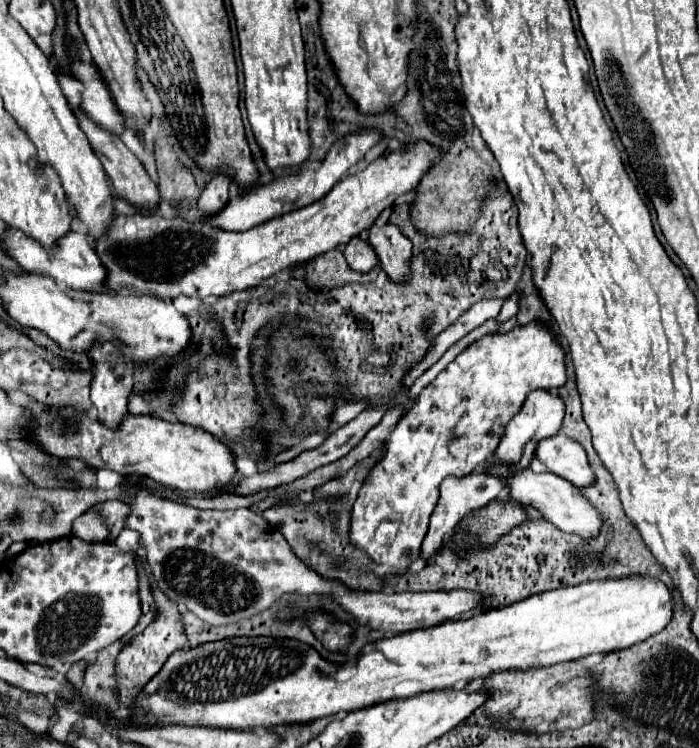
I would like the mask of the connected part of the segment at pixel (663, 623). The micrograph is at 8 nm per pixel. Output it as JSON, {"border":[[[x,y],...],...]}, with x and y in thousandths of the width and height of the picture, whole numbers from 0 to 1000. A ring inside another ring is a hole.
{"border":[[[900,769],[888,774],[837,777],[817,785],[800,785],[791,790],[760,795],[725,811],[682,820],[671,828],[639,830],[617,841],[599,841],[577,846],[559,854],[545,854],[519,865],[511,884],[496,889],[476,889],[456,878],[456,873],[419,854],[393,852],[339,852],[308,860],[293,860],[270,870],[250,870],[233,894],[207,916],[193,934],[190,964],[202,969],[222,967],[256,967],[256,969],[290,969],[319,975],[353,975],[353,972],[396,972],[416,967],[442,967],[451,961],[474,959],[482,951],[508,951],[531,945],[571,932],[591,932],[597,926],[645,921],[674,913],[685,905],[728,894],[783,892],[805,884],[823,884],[845,873],[871,873],[903,865],[931,849],[948,844],[960,830],[960,790],[937,771]],[[205,943],[216,948],[213,959],[205,959]]]}

